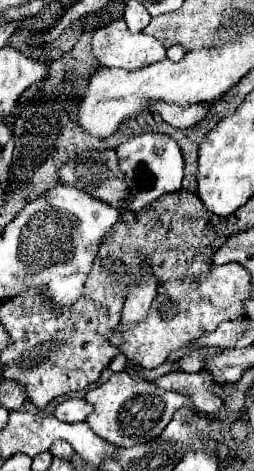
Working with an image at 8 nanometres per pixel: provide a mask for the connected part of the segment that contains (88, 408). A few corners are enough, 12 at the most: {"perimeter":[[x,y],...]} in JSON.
{"perimeter":[[67,398],[55,418],[67,424],[85,422],[93,406],[85,398]]}

